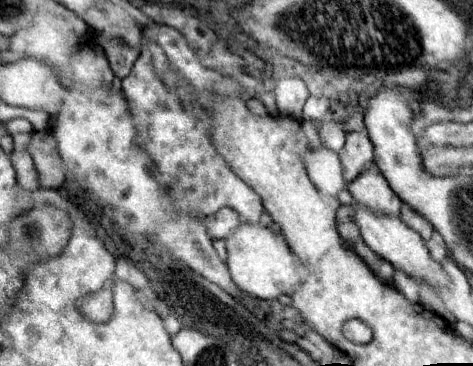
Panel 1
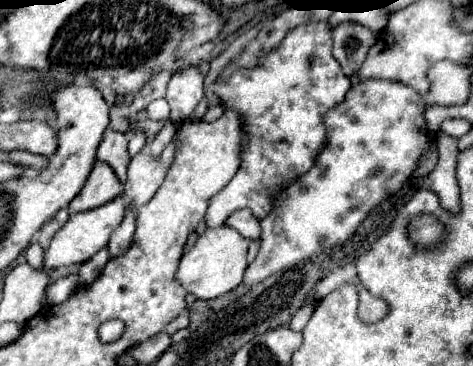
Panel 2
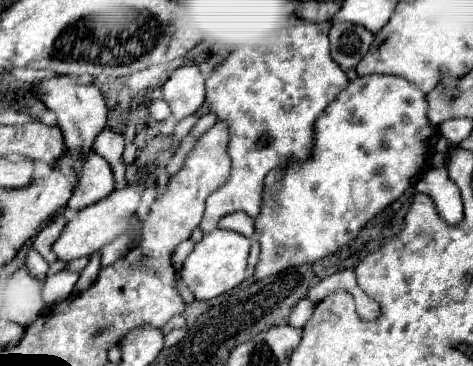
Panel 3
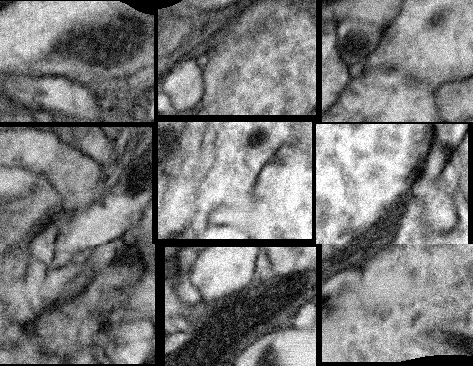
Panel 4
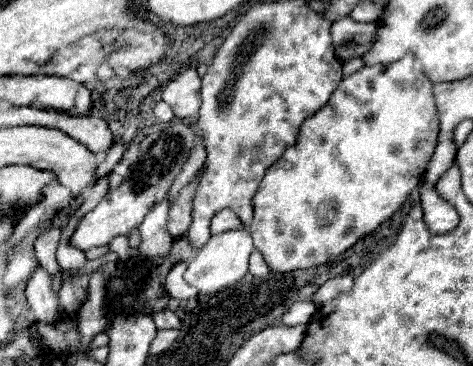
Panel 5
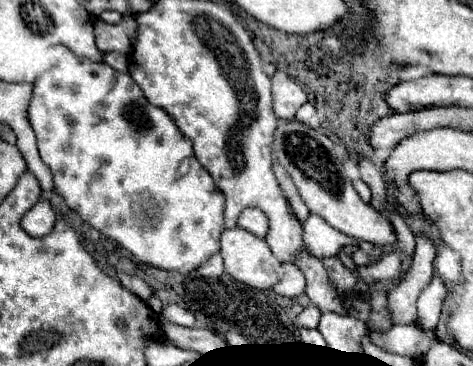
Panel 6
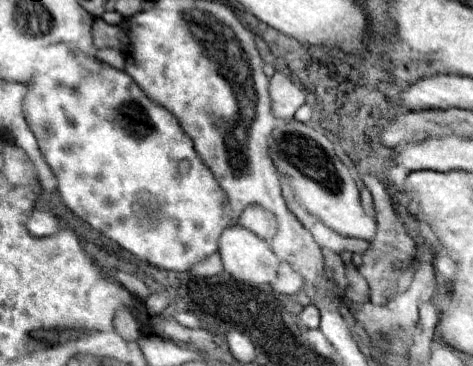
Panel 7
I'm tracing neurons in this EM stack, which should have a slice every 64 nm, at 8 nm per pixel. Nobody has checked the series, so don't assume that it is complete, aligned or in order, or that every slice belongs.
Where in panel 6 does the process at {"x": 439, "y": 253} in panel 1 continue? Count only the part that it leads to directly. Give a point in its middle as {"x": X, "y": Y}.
{"x": 429, "y": 303}

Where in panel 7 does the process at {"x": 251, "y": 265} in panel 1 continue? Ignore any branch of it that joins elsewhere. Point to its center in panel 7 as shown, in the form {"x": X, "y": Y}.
{"x": 244, "y": 256}

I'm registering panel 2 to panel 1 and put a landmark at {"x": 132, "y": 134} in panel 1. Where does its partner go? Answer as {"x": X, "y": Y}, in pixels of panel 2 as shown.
{"x": 340, "y": 134}

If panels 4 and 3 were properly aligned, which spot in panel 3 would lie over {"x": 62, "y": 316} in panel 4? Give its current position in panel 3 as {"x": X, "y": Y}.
{"x": 65, "y": 319}

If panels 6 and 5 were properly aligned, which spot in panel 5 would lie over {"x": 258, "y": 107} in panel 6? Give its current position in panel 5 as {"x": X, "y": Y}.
{"x": 214, "y": 107}

